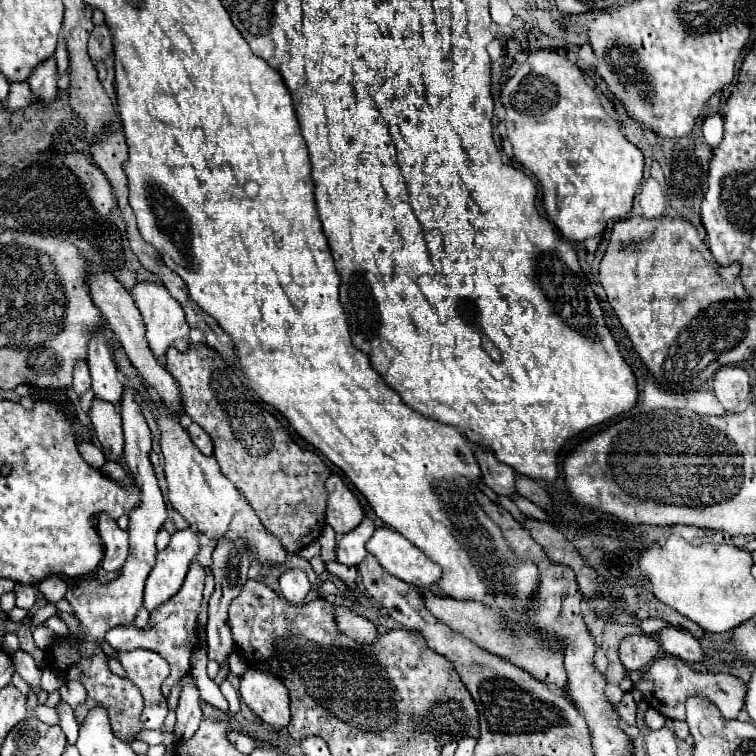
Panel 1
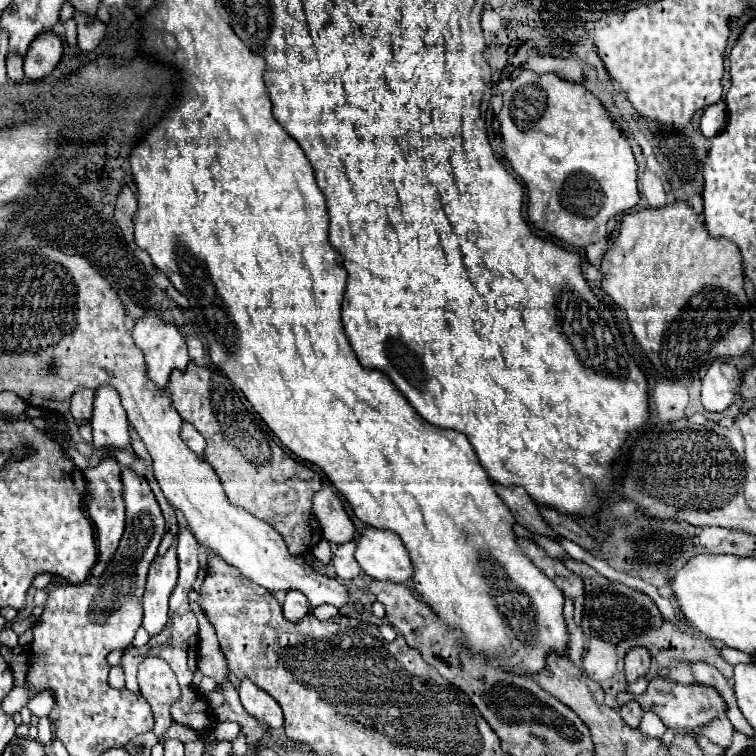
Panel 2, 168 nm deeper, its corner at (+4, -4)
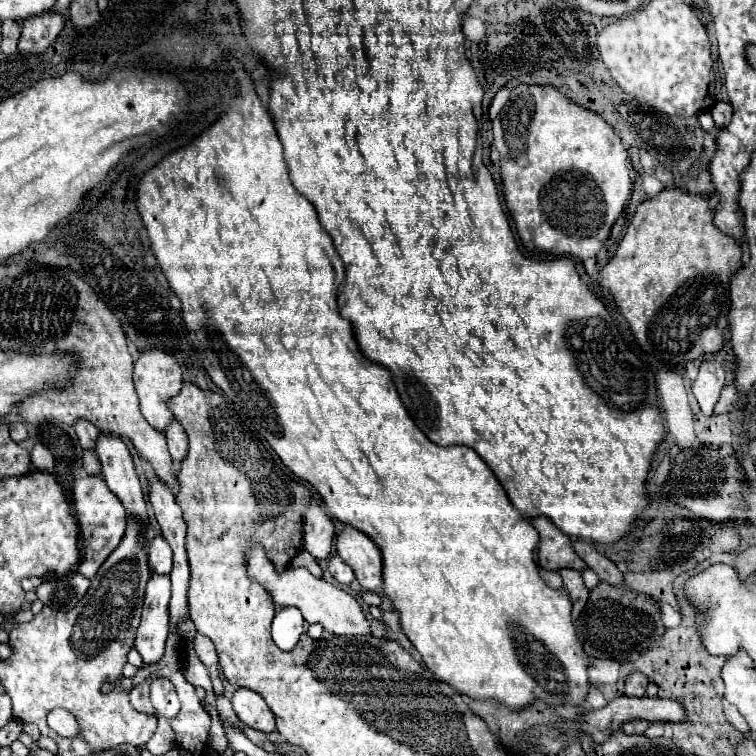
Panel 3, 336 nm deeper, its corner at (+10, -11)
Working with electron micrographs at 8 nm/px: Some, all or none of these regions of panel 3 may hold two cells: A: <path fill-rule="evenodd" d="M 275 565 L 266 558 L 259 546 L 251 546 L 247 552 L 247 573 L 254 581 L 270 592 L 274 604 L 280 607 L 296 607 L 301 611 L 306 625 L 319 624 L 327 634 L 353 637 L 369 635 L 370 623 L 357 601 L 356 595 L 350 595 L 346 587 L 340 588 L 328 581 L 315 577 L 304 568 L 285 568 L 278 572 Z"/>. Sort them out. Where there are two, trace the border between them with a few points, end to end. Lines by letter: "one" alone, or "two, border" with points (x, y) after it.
A: one

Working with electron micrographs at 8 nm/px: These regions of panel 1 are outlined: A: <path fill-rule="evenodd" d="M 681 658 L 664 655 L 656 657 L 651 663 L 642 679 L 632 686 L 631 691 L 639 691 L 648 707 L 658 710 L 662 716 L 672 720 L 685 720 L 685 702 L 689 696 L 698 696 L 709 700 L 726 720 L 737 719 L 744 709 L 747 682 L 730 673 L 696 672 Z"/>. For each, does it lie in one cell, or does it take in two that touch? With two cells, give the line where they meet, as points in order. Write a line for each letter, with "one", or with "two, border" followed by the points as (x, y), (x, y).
A: one

